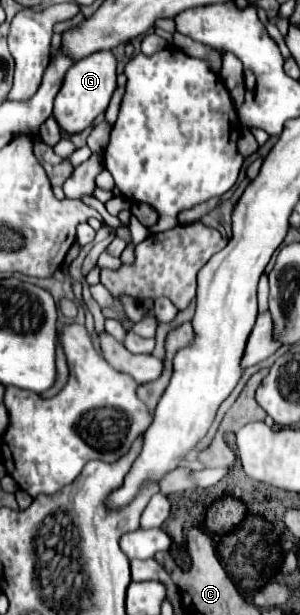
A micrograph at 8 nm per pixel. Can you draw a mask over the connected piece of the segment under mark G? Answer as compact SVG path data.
M97 51L97 53L87 55L81 61L77 61L67 71L63 87L55 97L55 109L53 109L55 121L59 123L59 127L67 135L77 135L77 133L85 131L107 109L109 99L111 99L111 95L113 95L113 91L117 87L115 67L117 67L117 61L115 61L111 51Z

